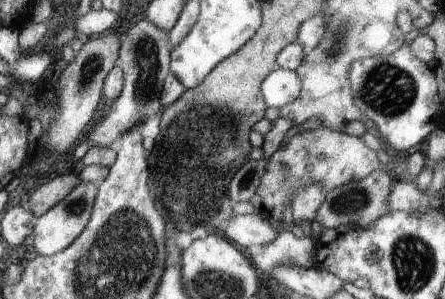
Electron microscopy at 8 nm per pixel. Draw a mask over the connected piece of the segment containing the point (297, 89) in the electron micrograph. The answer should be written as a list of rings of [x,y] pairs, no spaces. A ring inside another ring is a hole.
[[[275,68],[262,82],[261,89],[267,106],[280,109],[291,104],[300,95],[302,82],[295,71]]]

